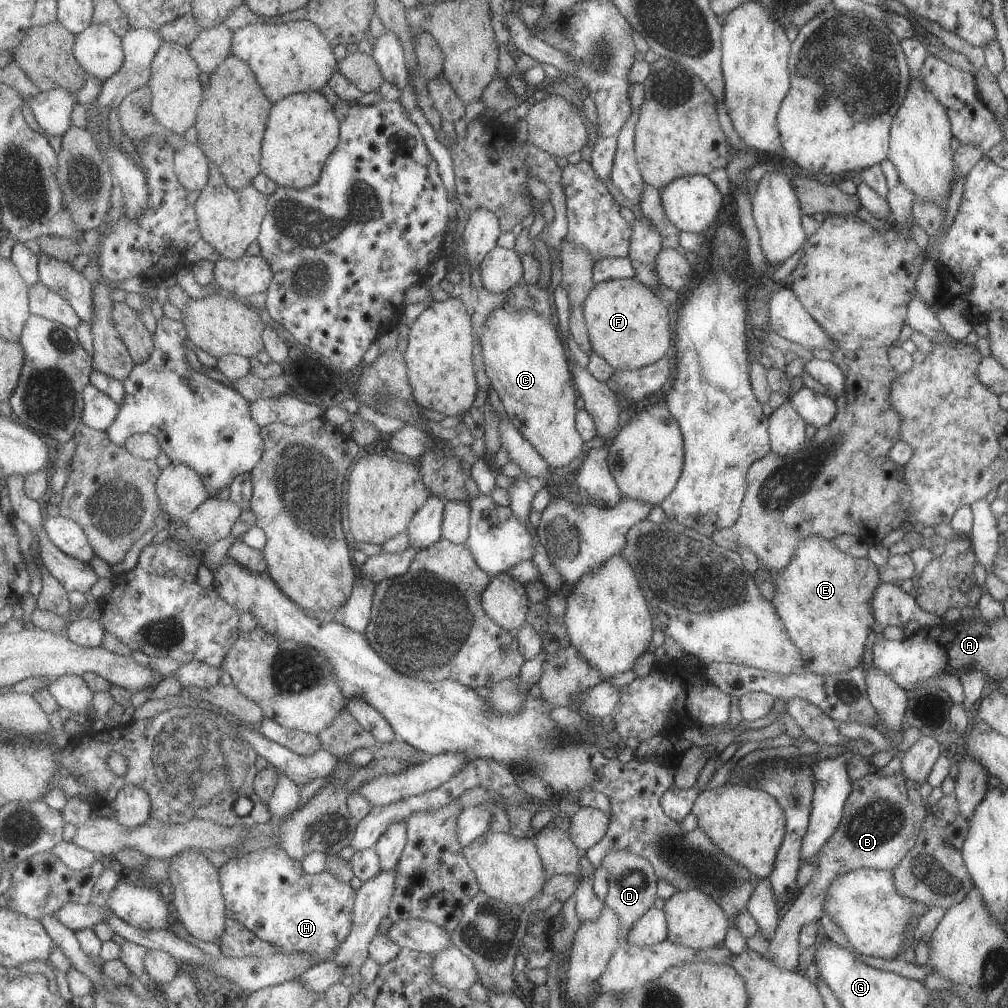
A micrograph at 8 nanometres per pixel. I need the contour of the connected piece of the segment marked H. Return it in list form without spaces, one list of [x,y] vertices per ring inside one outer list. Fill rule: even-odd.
[[[273,846],[241,853],[219,869],[228,918],[238,920],[261,940],[274,944],[279,954],[313,953],[326,960],[333,951],[340,948],[354,928],[358,890],[337,880],[329,870],[319,874],[307,874],[301,866],[301,861],[291,858],[285,848]]]

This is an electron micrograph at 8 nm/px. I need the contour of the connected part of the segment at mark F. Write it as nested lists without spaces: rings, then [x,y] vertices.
[[[634,278],[595,283],[581,305],[591,352],[600,356],[615,372],[635,370],[671,354],[671,328],[669,327],[667,305],[643,283]]]

